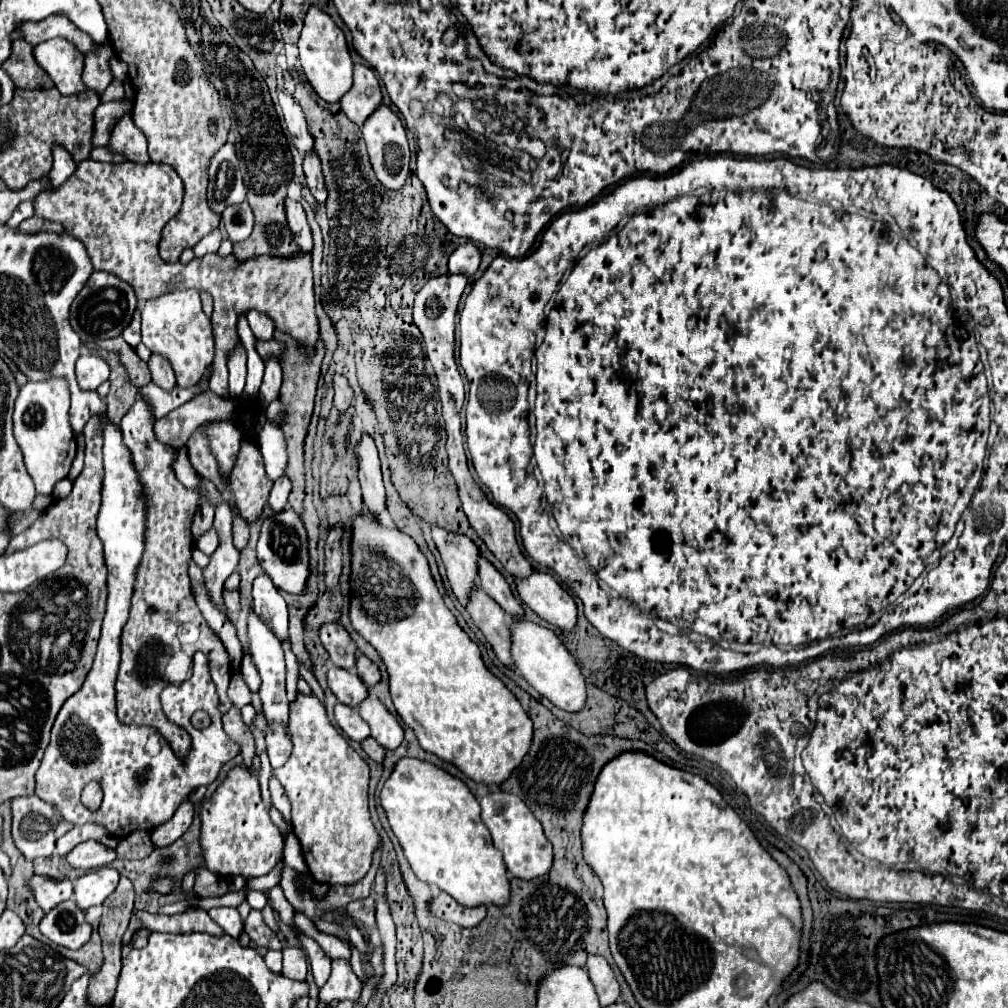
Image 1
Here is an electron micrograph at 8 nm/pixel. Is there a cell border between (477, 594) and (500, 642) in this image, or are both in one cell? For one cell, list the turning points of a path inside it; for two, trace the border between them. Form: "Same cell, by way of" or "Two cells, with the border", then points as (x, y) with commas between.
Same cell, by way of (491, 618)

